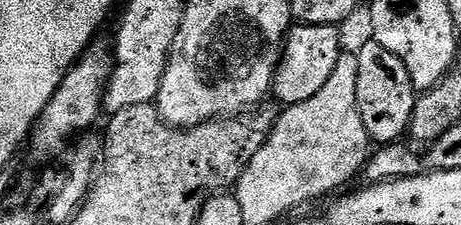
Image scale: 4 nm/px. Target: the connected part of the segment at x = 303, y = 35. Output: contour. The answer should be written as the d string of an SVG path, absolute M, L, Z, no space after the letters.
M301 23L289 30L288 38L284 40L284 55L280 59L276 75L272 78L271 94L277 95L281 104L310 101L310 97L314 97L314 93L318 93L318 89L326 85L330 73L334 73L334 65L338 65L338 57L342 54L340 31L339 26L309 23Z

